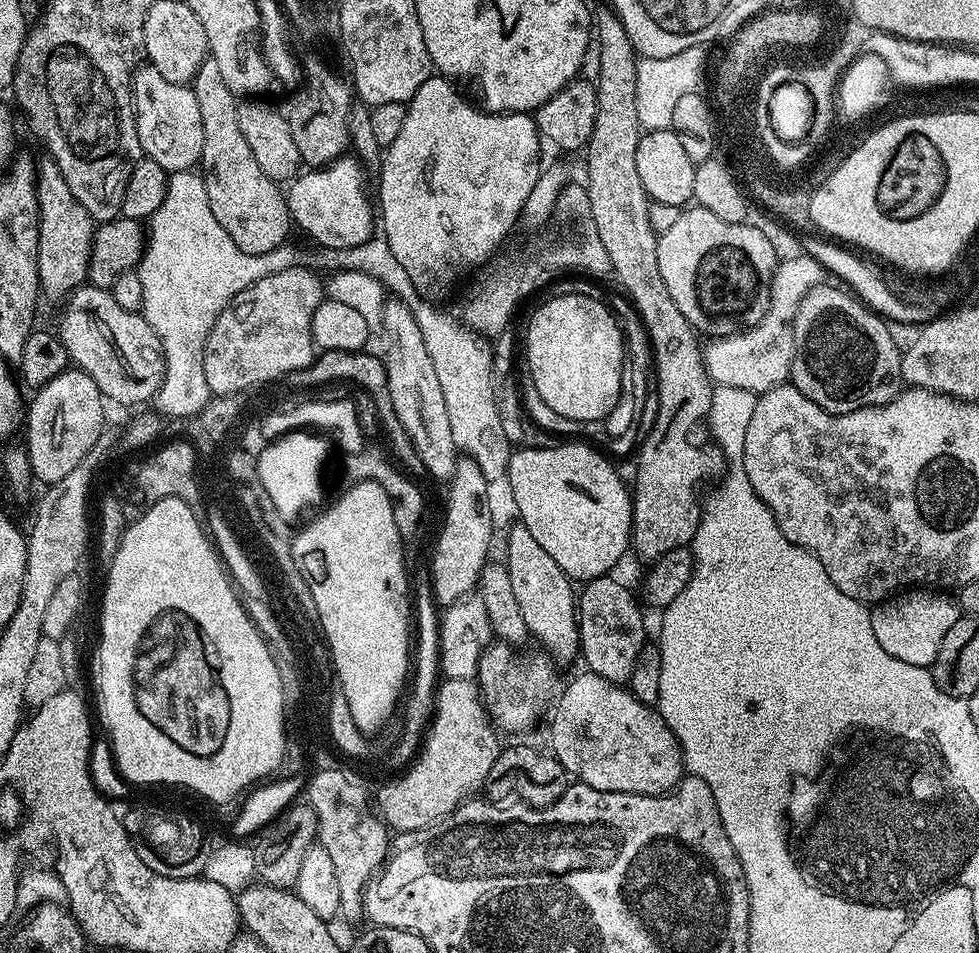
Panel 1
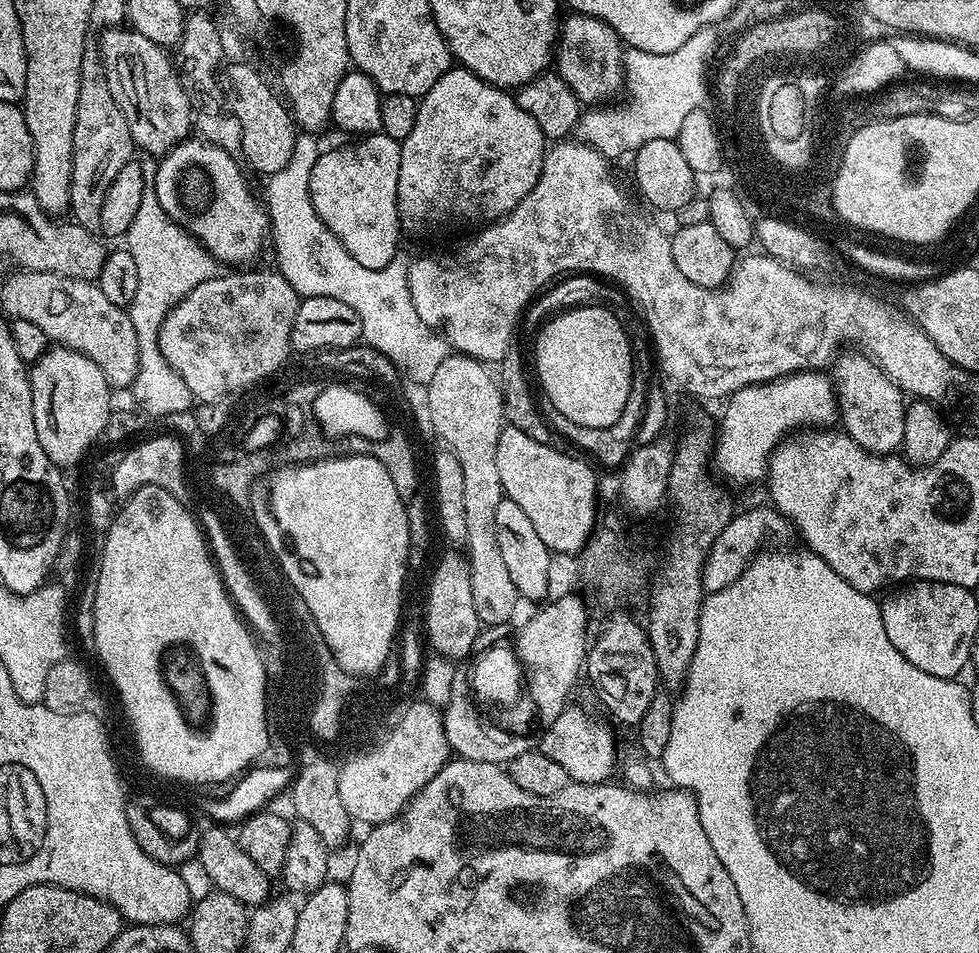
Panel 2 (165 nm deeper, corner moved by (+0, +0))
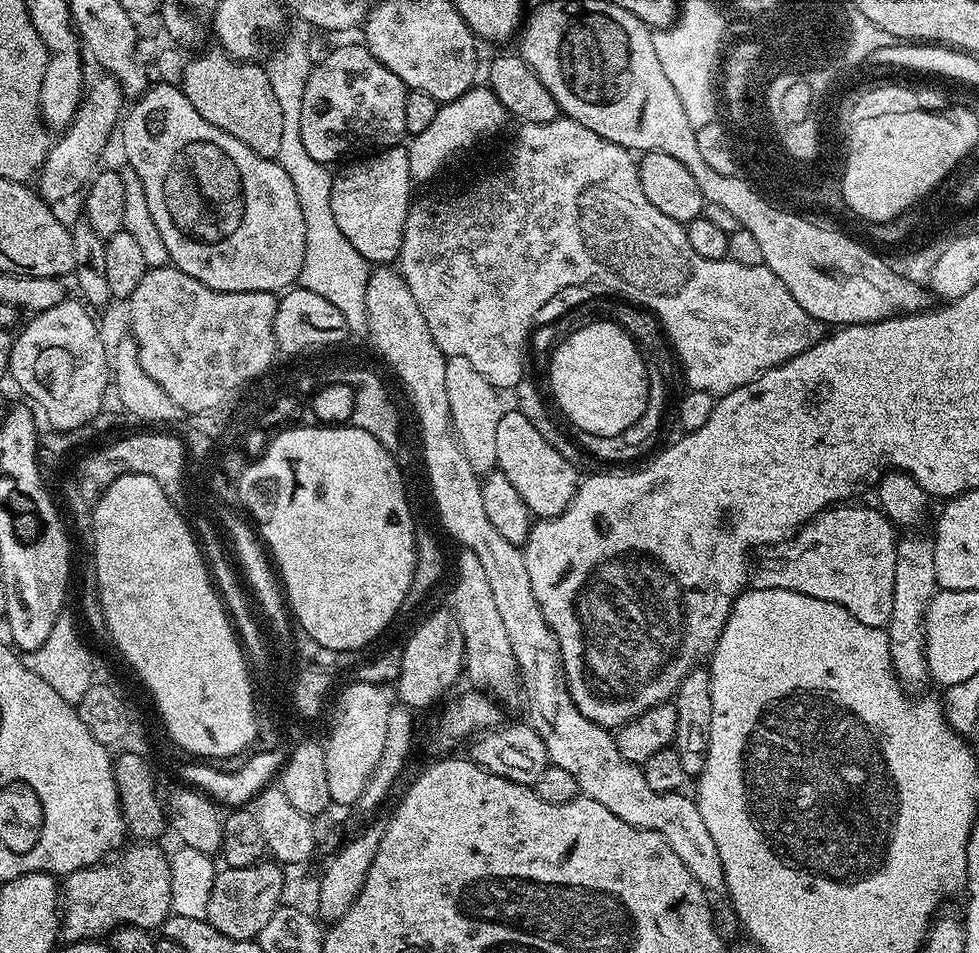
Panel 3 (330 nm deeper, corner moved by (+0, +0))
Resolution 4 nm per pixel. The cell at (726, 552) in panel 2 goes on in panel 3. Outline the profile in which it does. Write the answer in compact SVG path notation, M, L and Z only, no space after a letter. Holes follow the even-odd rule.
M833 506L813 516L779 549L777 556L755 565L752 588L794 590L810 598L834 602L858 622L884 628L894 610L894 562L897 529L879 507Z

